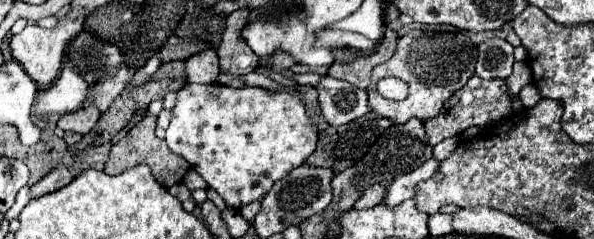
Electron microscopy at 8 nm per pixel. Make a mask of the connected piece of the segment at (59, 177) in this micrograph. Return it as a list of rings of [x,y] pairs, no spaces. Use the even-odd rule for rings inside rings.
[[[59,163],[51,173],[47,173],[39,183],[35,183],[31,187],[31,197],[41,197],[47,193],[53,193],[57,189],[63,189],[71,181],[73,181],[73,175],[69,173],[69,169],[63,163]]]

